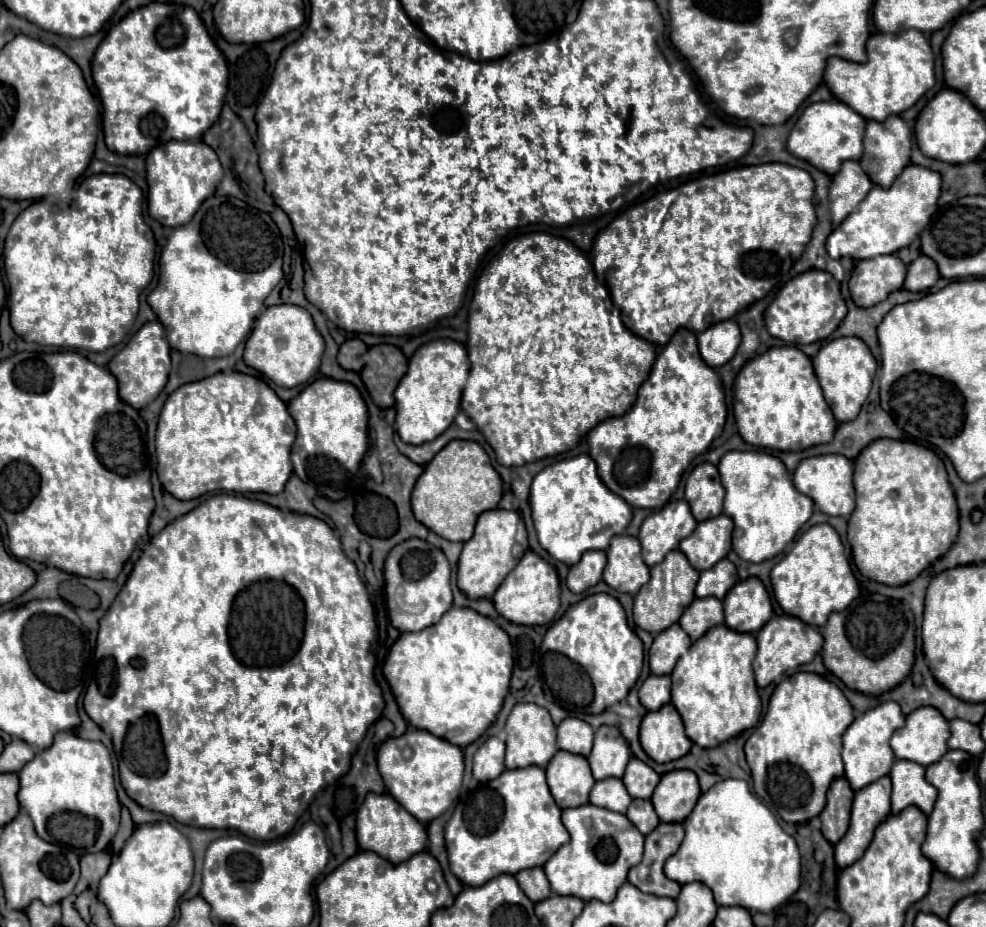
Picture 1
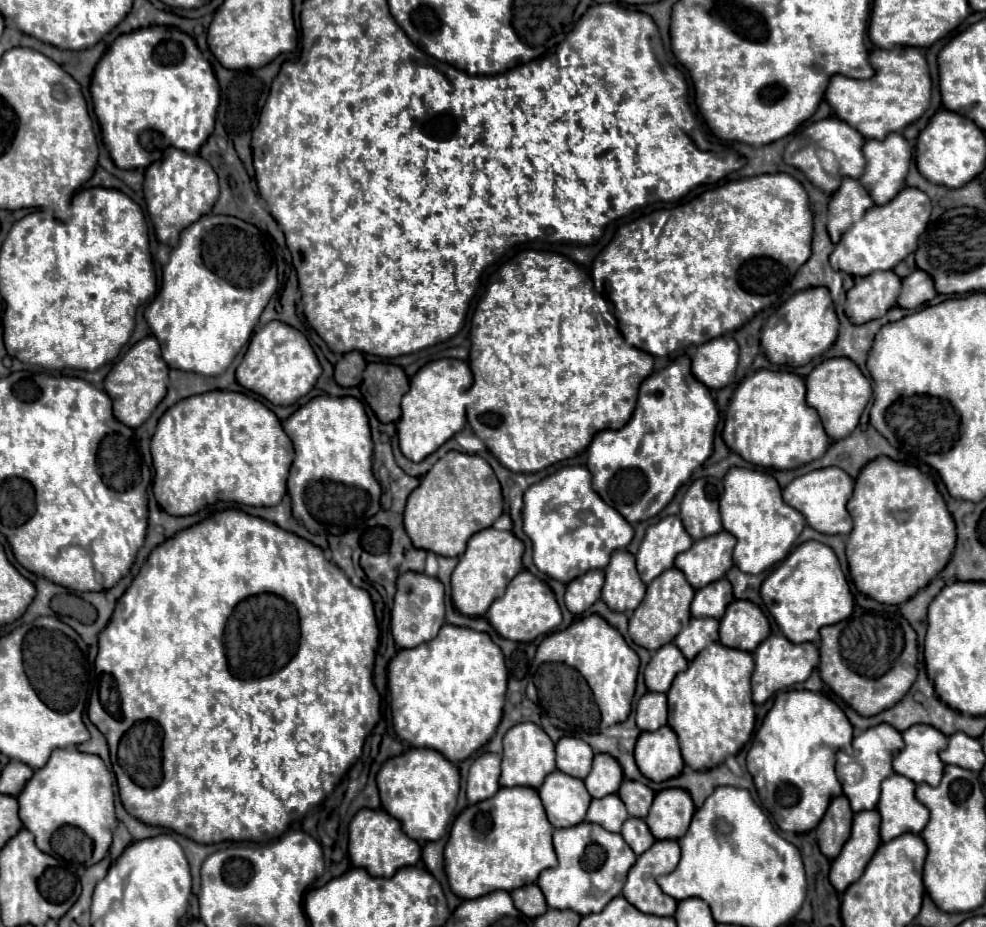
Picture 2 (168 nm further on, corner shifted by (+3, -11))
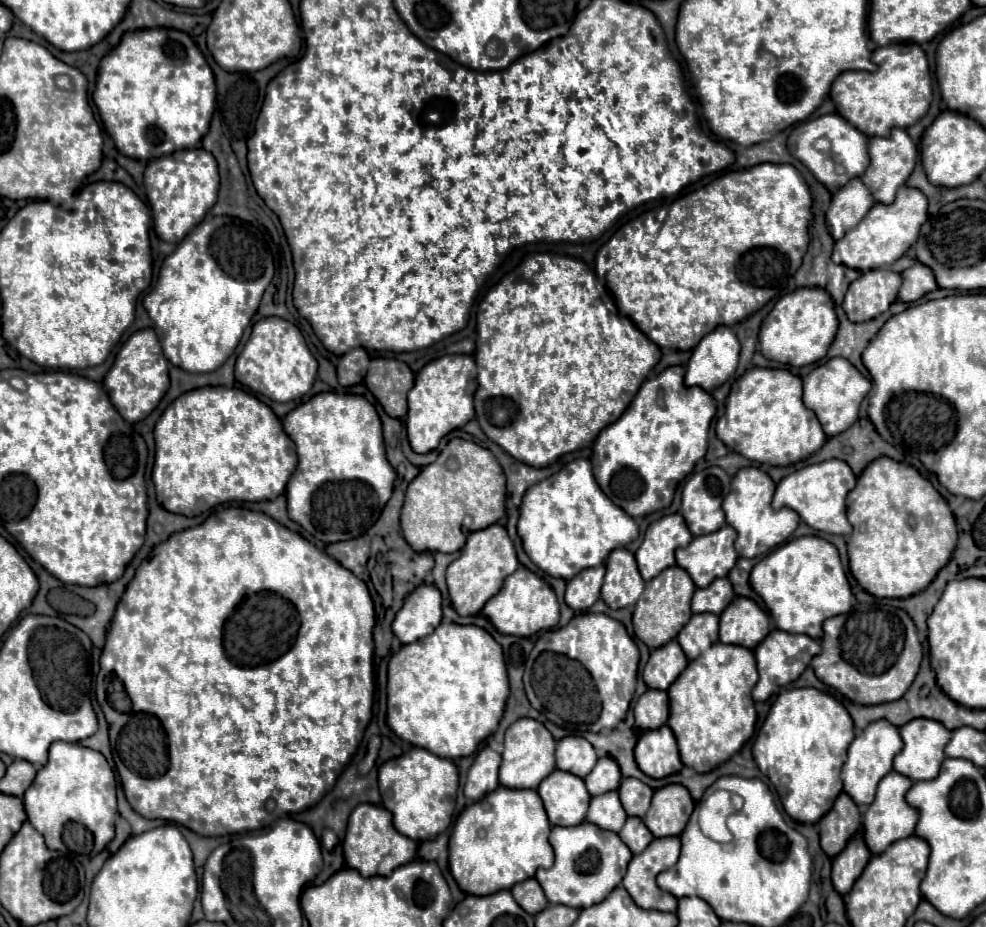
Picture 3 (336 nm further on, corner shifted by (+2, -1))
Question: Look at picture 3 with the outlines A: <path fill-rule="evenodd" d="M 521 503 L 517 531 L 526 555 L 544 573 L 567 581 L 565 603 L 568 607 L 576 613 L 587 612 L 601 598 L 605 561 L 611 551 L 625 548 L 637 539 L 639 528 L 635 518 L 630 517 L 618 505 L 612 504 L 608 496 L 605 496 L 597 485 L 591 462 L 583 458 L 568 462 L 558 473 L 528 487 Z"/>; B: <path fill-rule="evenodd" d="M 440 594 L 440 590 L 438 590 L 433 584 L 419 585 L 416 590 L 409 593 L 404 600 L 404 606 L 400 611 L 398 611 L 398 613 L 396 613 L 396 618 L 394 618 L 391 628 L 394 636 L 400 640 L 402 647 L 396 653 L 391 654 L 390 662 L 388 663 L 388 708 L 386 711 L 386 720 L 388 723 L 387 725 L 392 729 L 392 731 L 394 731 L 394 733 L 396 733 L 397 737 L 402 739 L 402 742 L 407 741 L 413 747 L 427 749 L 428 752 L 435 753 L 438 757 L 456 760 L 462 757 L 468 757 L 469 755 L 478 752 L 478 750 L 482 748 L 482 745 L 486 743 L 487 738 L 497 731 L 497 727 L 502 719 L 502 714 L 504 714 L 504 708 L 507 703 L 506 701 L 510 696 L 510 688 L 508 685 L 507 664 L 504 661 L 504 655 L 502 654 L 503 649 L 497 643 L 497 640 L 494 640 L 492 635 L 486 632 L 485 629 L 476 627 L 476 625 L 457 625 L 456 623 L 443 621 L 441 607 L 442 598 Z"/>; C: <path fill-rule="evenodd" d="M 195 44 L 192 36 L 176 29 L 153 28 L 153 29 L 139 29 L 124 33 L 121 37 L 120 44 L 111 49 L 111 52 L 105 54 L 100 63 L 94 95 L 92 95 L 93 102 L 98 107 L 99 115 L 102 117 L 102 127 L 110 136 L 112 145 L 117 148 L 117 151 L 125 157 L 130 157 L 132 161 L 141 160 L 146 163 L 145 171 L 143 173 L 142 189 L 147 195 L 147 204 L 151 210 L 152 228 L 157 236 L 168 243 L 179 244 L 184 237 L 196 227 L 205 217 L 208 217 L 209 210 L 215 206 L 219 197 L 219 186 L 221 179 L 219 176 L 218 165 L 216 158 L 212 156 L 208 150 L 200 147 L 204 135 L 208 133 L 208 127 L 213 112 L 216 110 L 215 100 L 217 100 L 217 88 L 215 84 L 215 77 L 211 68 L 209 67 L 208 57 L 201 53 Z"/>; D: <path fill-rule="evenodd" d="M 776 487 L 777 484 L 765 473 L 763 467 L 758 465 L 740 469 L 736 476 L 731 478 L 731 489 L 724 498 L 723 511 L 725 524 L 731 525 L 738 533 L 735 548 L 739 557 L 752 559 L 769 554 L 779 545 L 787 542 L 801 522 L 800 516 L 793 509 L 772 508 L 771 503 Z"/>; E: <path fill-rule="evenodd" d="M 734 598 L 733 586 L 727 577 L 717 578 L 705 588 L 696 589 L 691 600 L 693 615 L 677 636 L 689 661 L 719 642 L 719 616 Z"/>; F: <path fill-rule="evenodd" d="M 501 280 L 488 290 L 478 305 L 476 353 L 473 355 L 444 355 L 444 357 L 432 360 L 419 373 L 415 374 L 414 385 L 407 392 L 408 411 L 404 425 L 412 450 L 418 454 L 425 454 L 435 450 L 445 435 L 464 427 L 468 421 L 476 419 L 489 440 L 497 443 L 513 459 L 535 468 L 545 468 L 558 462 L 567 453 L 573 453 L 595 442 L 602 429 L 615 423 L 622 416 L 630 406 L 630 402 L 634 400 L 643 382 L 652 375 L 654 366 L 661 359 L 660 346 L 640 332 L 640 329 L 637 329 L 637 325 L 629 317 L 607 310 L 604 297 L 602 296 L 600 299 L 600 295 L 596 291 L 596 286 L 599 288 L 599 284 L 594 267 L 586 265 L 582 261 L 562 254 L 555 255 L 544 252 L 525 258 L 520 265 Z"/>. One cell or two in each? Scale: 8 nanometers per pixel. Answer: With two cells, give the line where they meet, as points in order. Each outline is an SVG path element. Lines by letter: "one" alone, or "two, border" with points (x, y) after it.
A: two, border (604, 566), (599, 564), (583, 568), (567, 582)
B: two, border (443, 621), (426, 636), (402, 644)
C: two, border (199, 147), (176, 149), (171, 153), (150, 159), (146, 163)
D: one
E: two, border (693, 614), (714, 612), (718, 616)
F: two, border (473, 355), (478, 374), (476, 382), (477, 391), (473, 397), (475, 418)

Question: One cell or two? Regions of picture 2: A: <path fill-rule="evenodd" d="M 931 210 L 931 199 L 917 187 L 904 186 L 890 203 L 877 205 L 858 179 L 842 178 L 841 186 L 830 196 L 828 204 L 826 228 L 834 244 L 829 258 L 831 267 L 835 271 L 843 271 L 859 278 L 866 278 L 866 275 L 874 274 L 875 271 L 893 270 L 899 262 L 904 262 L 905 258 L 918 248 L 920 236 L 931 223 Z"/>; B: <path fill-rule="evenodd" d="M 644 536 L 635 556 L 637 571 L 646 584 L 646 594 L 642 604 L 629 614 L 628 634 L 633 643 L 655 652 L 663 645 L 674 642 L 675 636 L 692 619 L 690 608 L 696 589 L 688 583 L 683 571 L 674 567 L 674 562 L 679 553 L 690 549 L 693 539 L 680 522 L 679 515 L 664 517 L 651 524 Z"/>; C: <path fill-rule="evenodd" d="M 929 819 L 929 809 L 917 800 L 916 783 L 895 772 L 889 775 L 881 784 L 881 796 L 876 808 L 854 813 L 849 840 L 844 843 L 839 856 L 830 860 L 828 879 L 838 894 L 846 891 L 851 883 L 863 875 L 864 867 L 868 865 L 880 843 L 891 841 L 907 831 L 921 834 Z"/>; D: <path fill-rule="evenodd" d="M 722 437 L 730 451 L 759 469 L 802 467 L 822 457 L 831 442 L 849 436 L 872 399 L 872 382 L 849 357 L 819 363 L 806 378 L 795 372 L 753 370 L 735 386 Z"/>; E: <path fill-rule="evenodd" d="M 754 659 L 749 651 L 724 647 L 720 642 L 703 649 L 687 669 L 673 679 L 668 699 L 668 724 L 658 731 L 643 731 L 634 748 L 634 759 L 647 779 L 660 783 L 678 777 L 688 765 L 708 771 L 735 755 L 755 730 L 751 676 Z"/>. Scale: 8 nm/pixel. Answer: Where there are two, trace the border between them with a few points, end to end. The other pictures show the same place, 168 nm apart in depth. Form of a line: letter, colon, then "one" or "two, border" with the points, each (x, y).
A: two, border (876, 204), (871, 206), (841, 236), (836, 244)
B: two, border (673, 567), (671, 566), (663, 570), (646, 584)
C: two, border (876, 808), (880, 818), (879, 835), (882, 841)
D: two, border (804, 378), (805, 400), (815, 410), (823, 430), (832, 441)
E: two, border (668, 723), (668, 726), (676, 735), (680, 755), (686, 764)

